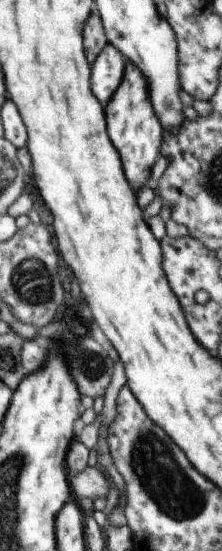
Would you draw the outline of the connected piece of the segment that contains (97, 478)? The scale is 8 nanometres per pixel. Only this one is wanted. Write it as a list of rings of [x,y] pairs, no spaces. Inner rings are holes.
[[[98,465],[88,466],[83,472],[69,476],[69,482],[73,499],[78,503],[82,498],[93,501],[105,499],[111,488],[111,483]]]

